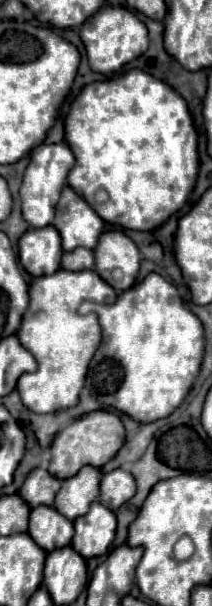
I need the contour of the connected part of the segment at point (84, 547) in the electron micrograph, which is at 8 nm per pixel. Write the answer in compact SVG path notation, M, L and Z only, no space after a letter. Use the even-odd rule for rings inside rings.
M94 501L90 511L74 521L74 529L74 551L78 551L84 559L106 555L116 535L116 517L102 503Z

